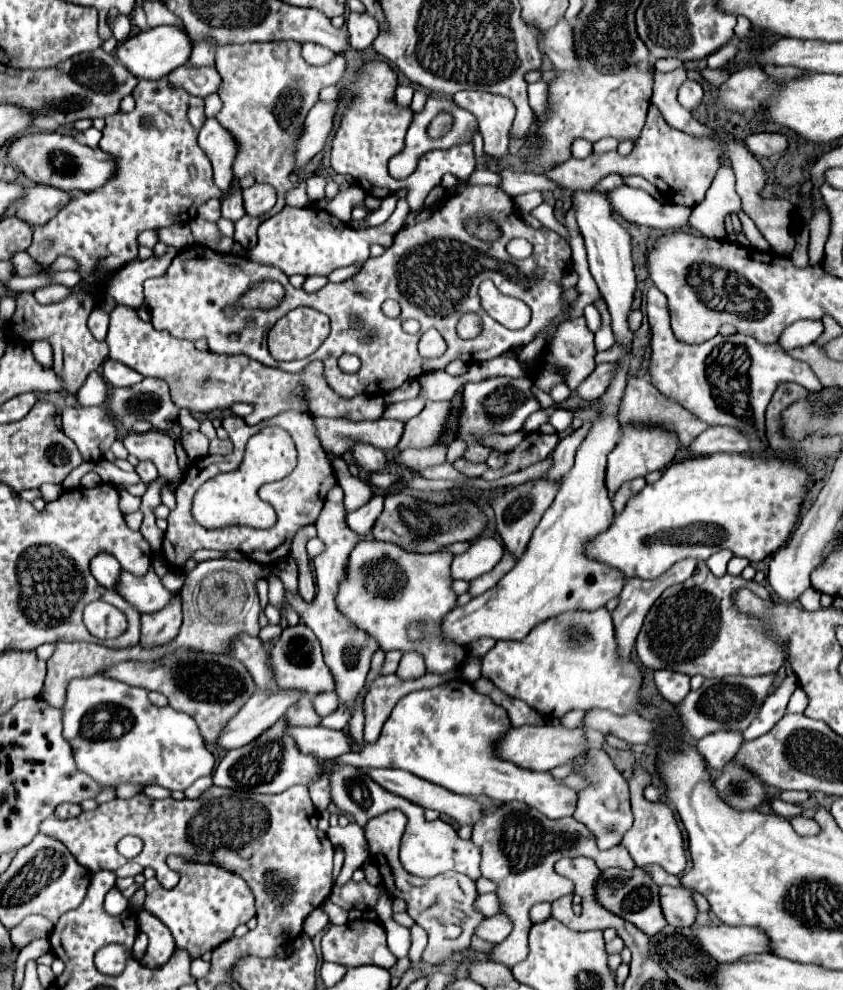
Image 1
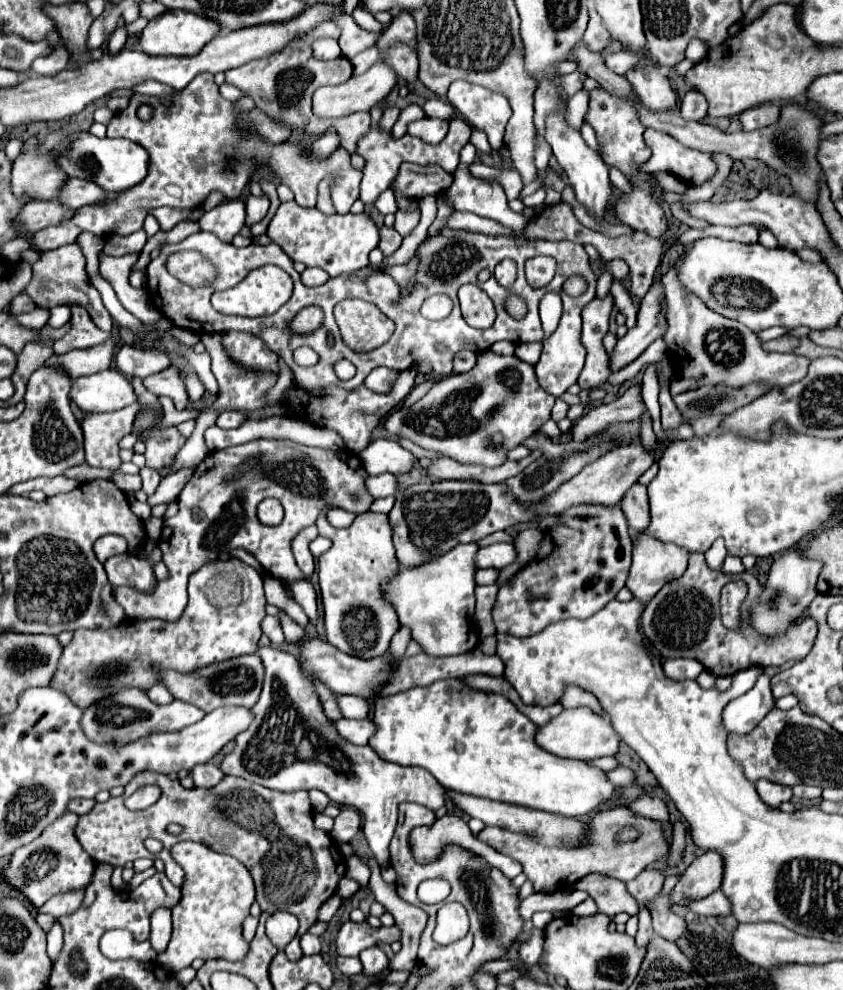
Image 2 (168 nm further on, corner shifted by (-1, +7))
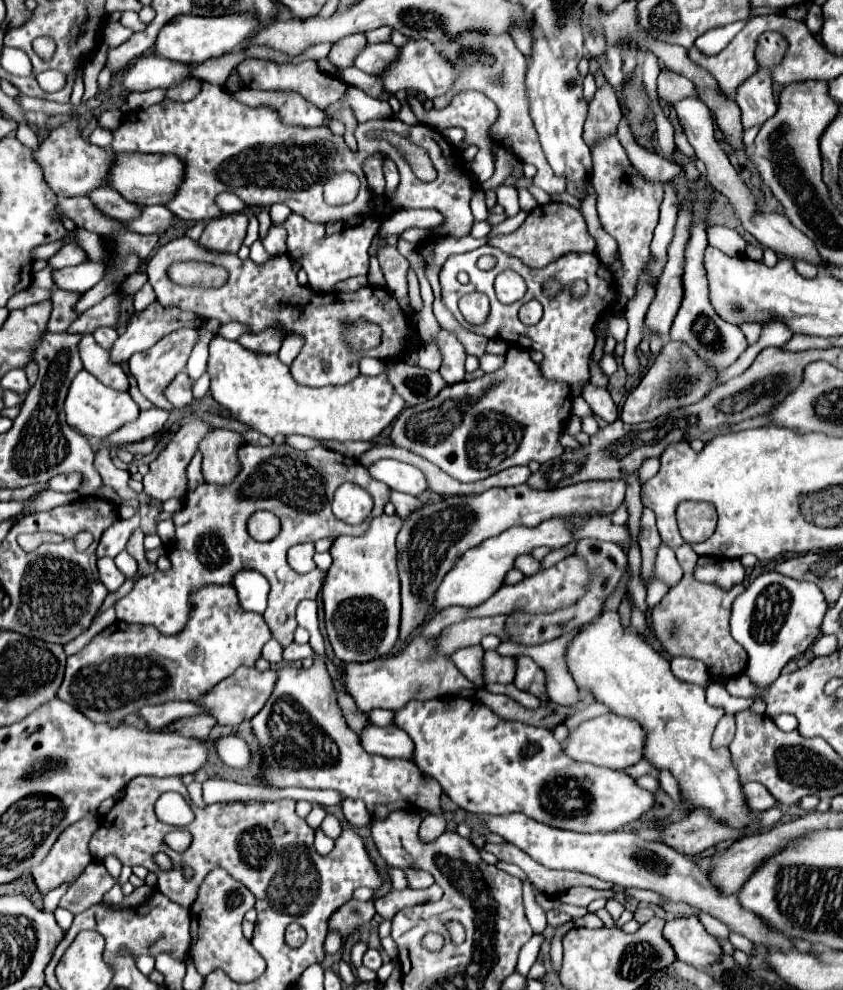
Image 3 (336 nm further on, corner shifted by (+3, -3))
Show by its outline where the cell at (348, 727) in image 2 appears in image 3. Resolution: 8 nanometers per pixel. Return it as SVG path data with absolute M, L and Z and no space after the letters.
M371 725L367 731L361 733L363 747L367 751L377 753L377 755L387 755L387 757L401 757L401 759L413 759L415 745L411 737L399 729L399 727L377 727Z

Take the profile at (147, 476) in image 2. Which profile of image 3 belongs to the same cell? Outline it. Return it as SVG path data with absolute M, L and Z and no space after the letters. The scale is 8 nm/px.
M139 507L139 515L141 515L141 531L145 535L155 535L159 511L155 511L155 507Z

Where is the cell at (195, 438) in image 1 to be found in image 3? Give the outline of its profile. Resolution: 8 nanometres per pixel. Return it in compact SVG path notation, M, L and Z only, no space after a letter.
M179 373L177 379L171 381L171 385L167 387L165 395L167 399L175 405L175 409L185 409L191 401L193 401L193 395L191 395L191 379L187 373Z

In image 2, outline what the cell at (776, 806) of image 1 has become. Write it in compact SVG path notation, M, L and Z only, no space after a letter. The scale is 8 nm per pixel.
M757 781L755 783L757 787L757 793L761 797L763 803L767 803L769 807L779 807L781 803L785 801L791 801L793 793L791 793L791 787L785 787L785 785L779 785L779 783L771 783L771 781Z

